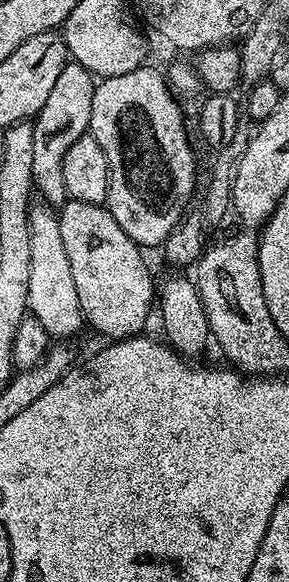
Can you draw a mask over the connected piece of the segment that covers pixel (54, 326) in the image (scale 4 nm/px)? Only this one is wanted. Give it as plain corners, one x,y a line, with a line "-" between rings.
43,201
33,202
30,213
28,309
31,318
37,319
48,330
49,336
60,341
71,340
71,335
78,334
80,326
83,328
86,323
78,301
78,289
74,289
74,276
70,273
70,260
66,258
60,220
57,212

